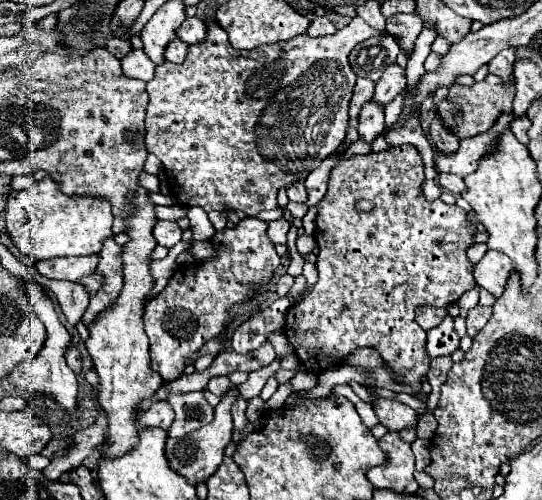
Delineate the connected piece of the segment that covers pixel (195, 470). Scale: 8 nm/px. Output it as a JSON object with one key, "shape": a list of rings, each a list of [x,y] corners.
{"shape":[[[231,386],[221,396],[221,402],[215,406],[215,416],[207,426],[187,434],[187,438],[167,438],[165,456],[167,456],[169,464],[171,464],[171,468],[175,468],[179,474],[183,474],[191,484],[205,482],[217,470],[217,466],[223,462],[223,450],[231,442],[231,436],[233,436],[231,406],[235,404],[237,398],[241,398],[241,392],[239,392],[237,386]]]}

